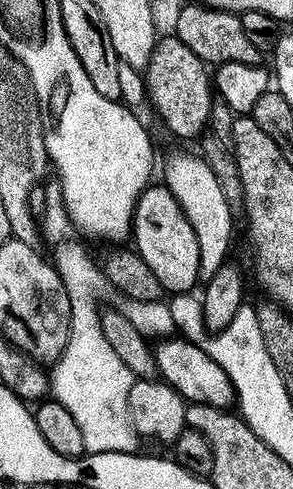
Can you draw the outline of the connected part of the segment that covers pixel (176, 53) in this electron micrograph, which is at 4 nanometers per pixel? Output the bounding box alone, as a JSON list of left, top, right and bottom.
[143,33,215,140]

